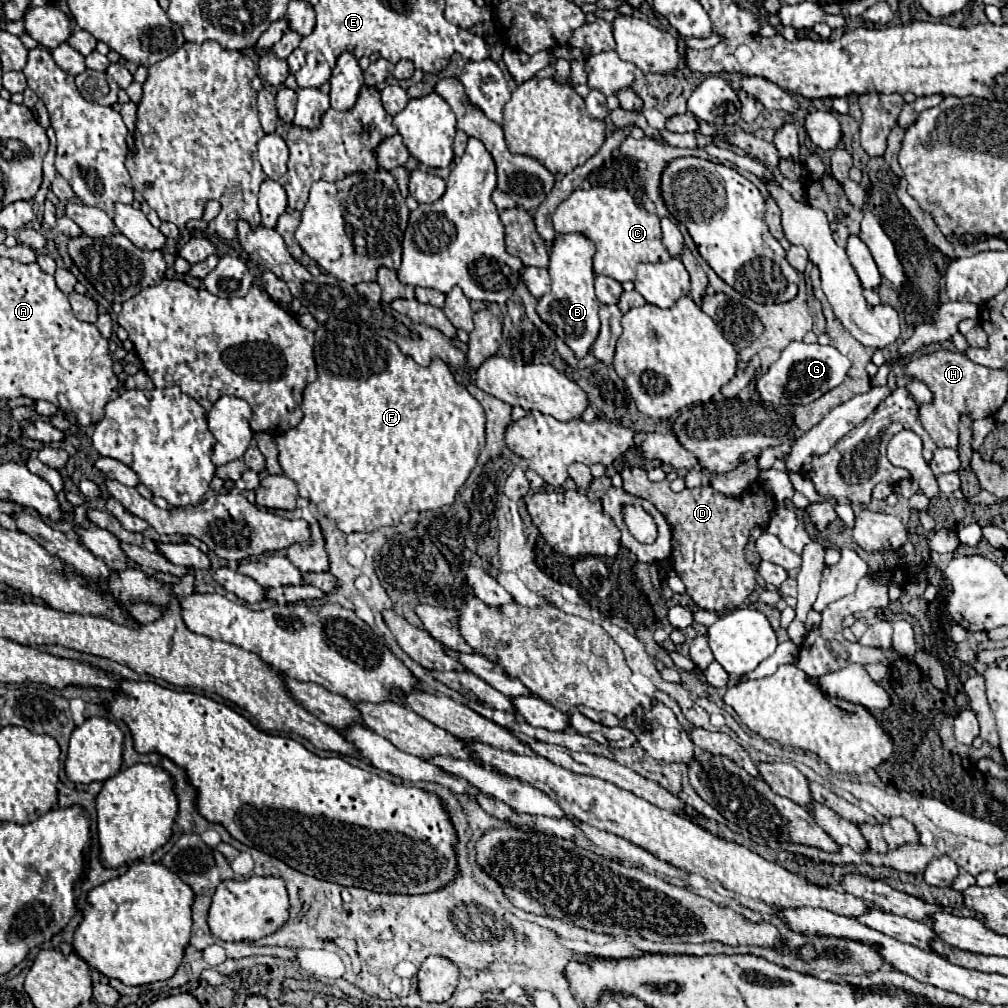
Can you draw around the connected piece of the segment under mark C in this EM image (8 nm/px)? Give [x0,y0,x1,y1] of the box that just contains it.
[552,187,672,283]

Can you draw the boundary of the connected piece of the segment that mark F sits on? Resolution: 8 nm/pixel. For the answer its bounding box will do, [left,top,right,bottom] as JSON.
[276,319,486,533]

